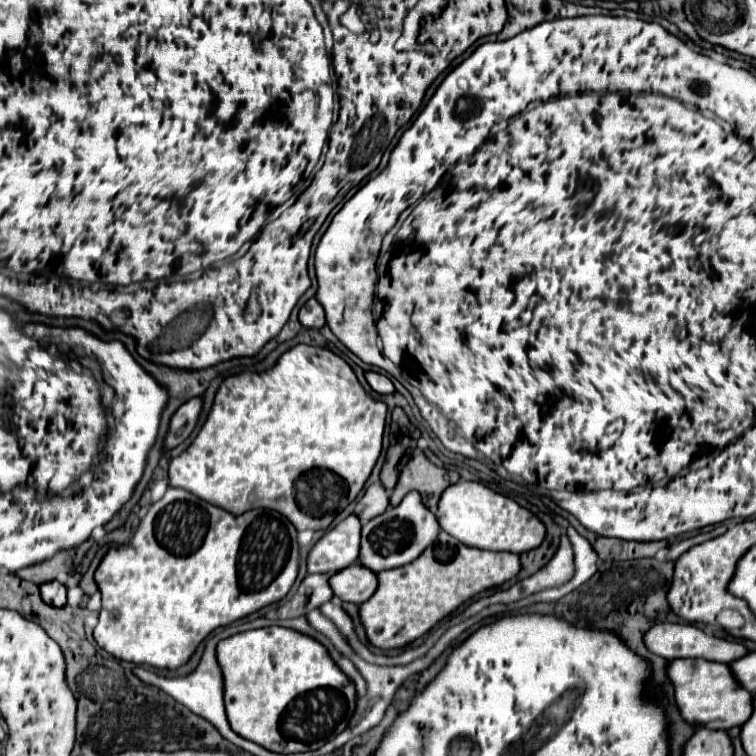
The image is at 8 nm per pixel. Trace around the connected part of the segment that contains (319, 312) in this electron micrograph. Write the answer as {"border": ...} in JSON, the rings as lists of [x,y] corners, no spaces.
{"border":[[[311,298],[299,312],[299,322],[305,328],[323,328],[325,324],[325,312],[319,306],[319,302],[315,298]]]}

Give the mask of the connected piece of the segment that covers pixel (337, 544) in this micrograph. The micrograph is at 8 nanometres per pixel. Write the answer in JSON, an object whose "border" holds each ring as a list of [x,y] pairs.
{"border":[[[351,514],[315,542],[307,556],[307,572],[335,574],[351,566],[359,556],[359,540],[361,522],[355,518],[355,514]]]}

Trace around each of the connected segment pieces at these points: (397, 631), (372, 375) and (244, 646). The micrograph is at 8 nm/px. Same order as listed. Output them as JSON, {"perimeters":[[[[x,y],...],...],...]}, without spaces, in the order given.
{"perimeters":[[[[439,532],[435,544],[425,548],[417,560],[409,562],[407,566],[401,566],[395,570],[385,570],[385,572],[377,574],[379,584],[377,584],[375,594],[359,606],[359,618],[365,628],[367,640],[369,640],[369,644],[373,644],[375,648],[381,648],[381,650],[401,648],[401,646],[413,642],[415,638],[423,636],[427,630],[431,630],[439,620],[449,616],[459,604],[463,604],[471,596],[487,590],[487,588],[501,586],[503,582],[511,580],[519,570],[521,570],[521,564],[519,564],[517,554],[469,548],[469,546],[461,544],[459,540],[451,538],[447,532]]],[[[365,372],[365,380],[379,394],[391,394],[391,392],[395,392],[391,380],[387,376],[379,374],[379,372]]],[[[269,626],[239,632],[217,644],[223,674],[225,712],[233,732],[277,754],[317,750],[349,724],[355,712],[355,686],[313,638]]]]}

